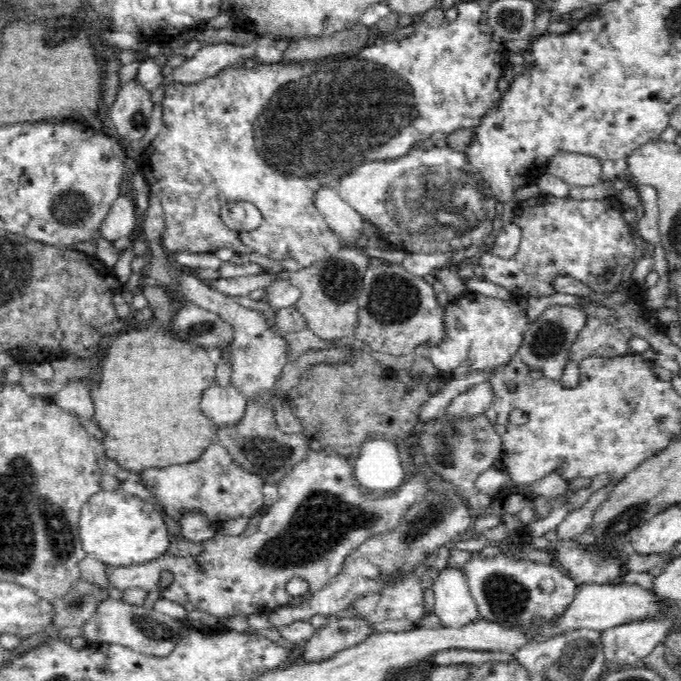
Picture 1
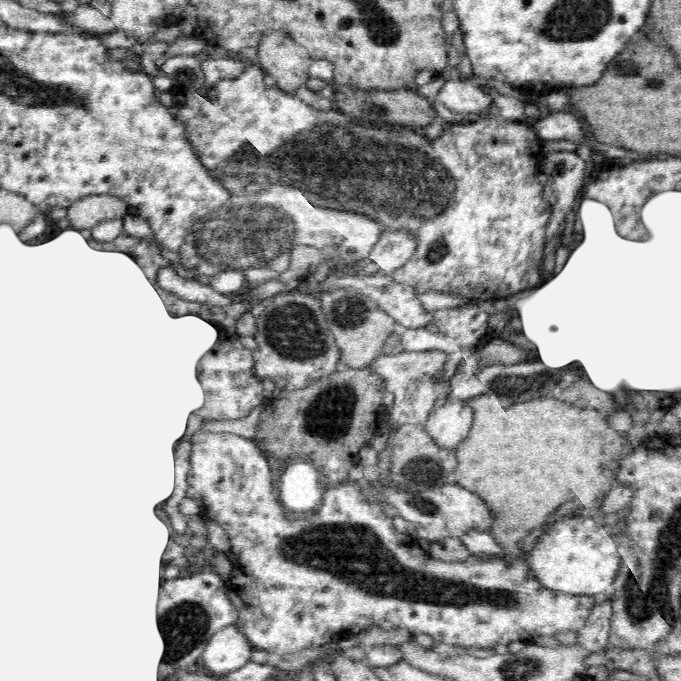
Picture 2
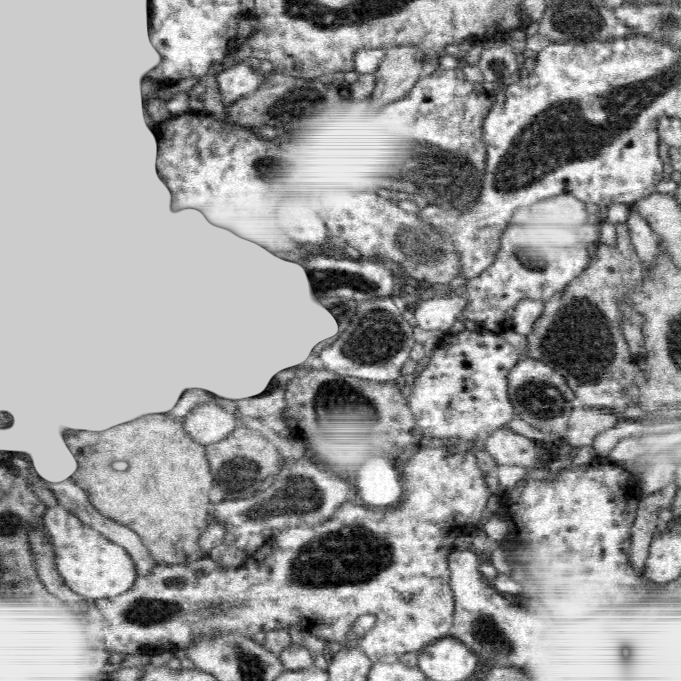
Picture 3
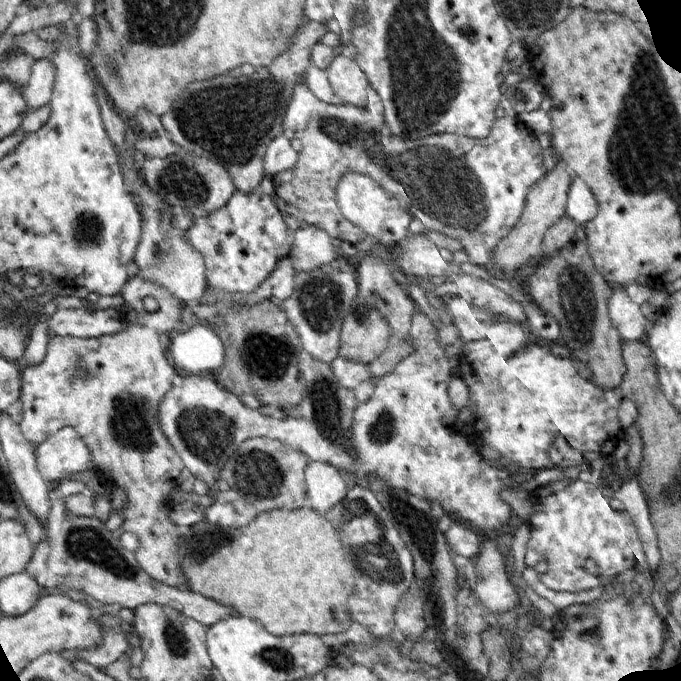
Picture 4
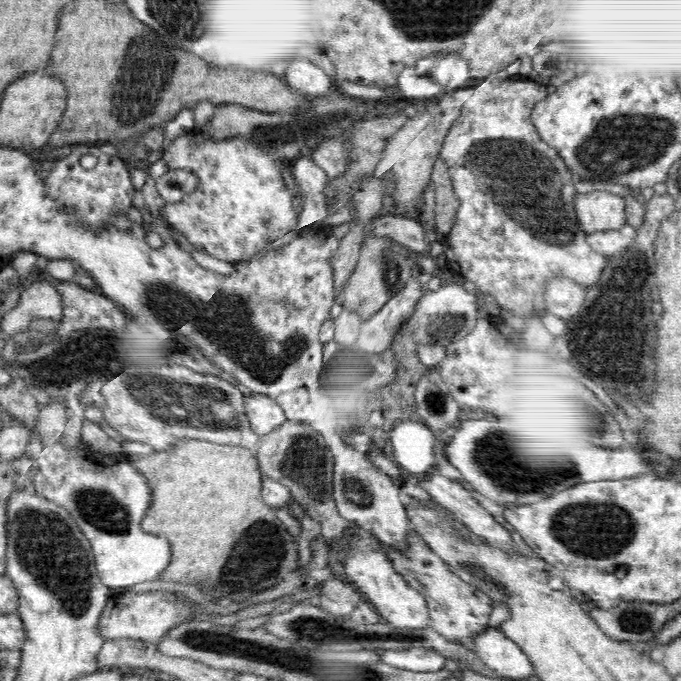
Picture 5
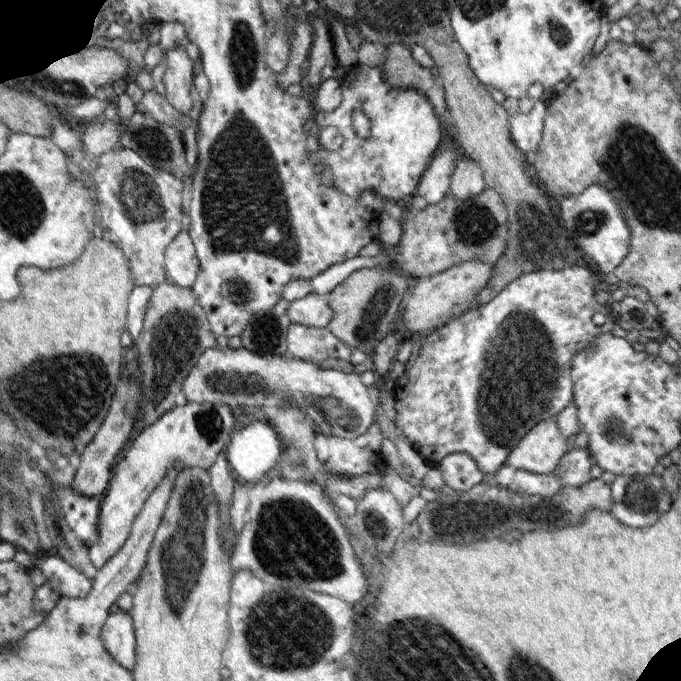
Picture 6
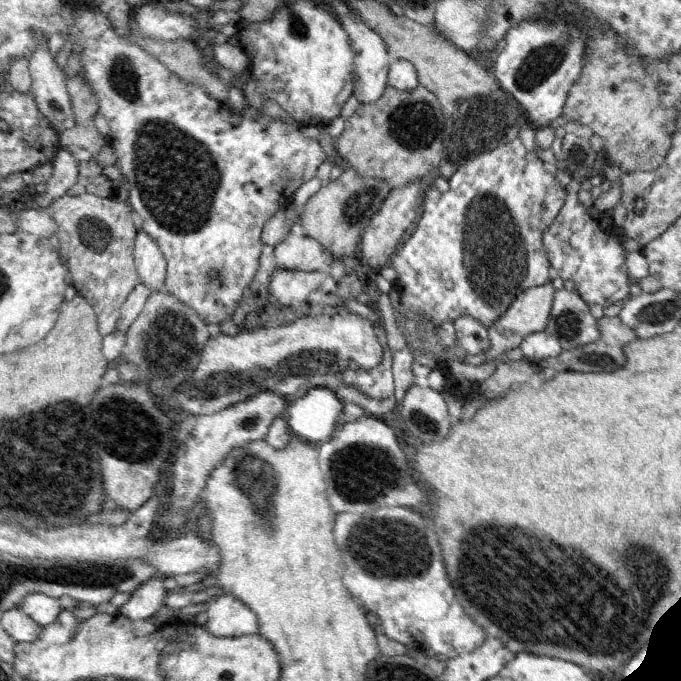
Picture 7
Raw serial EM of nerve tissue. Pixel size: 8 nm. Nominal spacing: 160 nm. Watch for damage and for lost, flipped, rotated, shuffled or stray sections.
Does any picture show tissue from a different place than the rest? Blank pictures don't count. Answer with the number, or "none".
none

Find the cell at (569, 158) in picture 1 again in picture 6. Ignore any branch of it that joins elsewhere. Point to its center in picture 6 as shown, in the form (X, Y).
(541, 449)

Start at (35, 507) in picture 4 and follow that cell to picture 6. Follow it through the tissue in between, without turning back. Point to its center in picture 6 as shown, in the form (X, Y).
(66, 581)

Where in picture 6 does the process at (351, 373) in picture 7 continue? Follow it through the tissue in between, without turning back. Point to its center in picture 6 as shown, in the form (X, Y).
(359, 457)

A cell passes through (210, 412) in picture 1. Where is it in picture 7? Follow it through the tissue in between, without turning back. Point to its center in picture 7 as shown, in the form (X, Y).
(151, 266)

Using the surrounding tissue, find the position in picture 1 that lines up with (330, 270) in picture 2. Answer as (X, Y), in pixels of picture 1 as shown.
(358, 236)

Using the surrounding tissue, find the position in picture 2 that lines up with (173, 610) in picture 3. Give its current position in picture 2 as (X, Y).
(509, 604)

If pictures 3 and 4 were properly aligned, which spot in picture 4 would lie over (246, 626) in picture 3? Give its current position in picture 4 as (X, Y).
(120, 541)

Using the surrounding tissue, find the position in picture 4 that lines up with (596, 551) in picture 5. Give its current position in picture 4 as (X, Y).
(62, 243)

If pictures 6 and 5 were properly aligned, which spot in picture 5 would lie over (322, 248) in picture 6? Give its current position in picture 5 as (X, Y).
(308, 280)

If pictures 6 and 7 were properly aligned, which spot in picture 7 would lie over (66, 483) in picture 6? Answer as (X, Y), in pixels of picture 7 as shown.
(90, 525)

